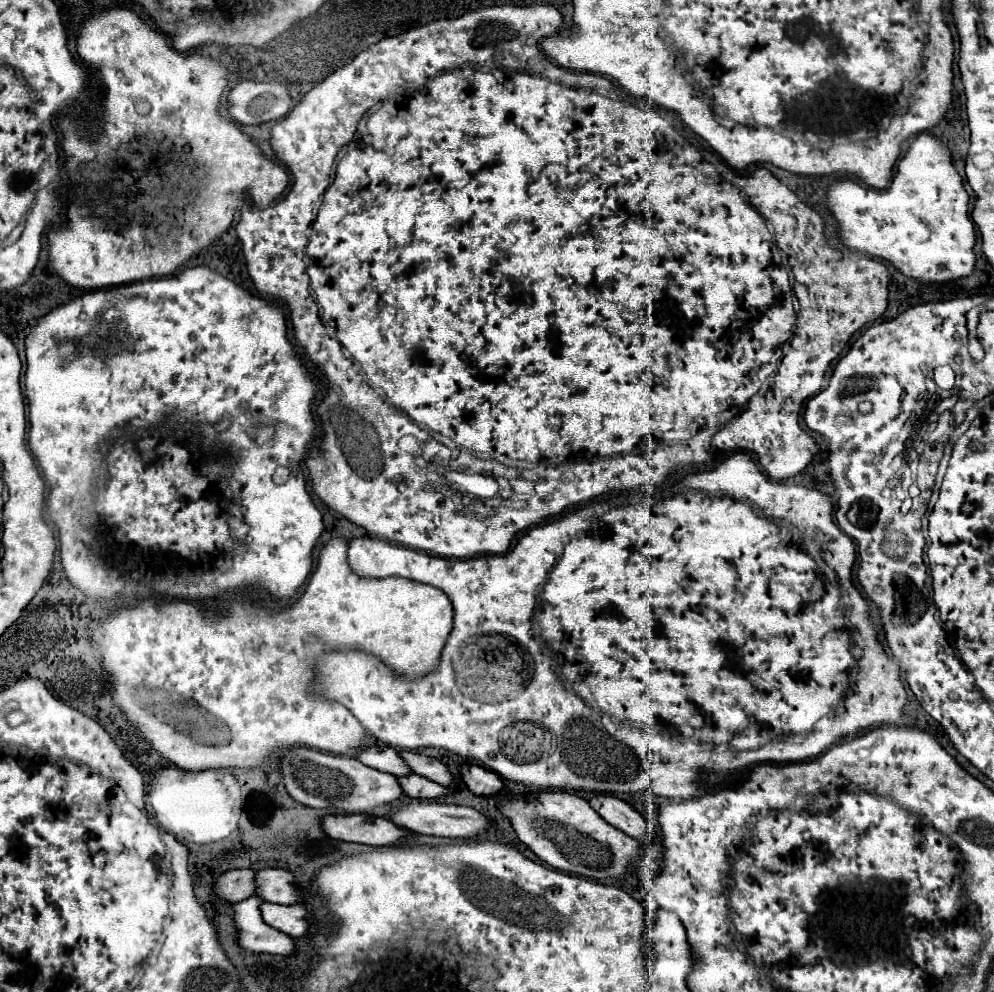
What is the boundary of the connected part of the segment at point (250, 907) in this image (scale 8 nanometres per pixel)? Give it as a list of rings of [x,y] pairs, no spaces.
[[[254,896],[232,904],[232,920],[238,932],[238,938],[236,938],[238,946],[258,954],[266,952],[266,954],[288,956],[296,952],[294,940],[290,936],[284,936],[282,932],[268,928],[268,924],[260,920],[258,904],[262,904],[262,900]]]

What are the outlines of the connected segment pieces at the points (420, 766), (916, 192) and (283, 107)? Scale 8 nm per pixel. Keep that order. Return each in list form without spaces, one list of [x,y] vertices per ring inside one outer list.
[[[400,750],[400,758],[406,762],[406,766],[418,774],[418,776],[424,776],[436,784],[442,784],[442,786],[450,786],[452,784],[452,774],[448,772],[448,768],[434,760],[434,758],[428,758],[428,756],[422,756],[414,750]]]
[[[928,132],[918,134],[900,158],[890,188],[874,190],[856,180],[834,180],[826,190],[826,208],[836,218],[840,242],[848,250],[888,260],[908,278],[944,284],[974,272],[976,232],[968,218],[970,196],[952,164],[950,150]]]
[[[240,82],[228,94],[228,114],[240,124],[278,120],[290,110],[290,96],[276,82]]]

